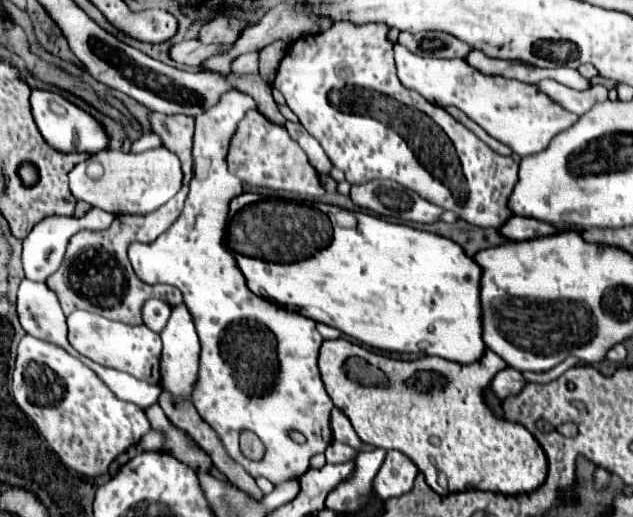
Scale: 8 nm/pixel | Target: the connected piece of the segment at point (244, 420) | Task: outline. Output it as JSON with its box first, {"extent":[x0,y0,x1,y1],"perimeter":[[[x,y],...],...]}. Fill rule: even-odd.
{"extent":[128,90,334,486],"perimeter":[[[230,90],[226,92],[216,106],[196,116],[196,132],[194,132],[194,176],[190,182],[190,194],[186,198],[184,210],[180,218],[154,242],[142,244],[134,242],[128,248],[128,256],[132,268],[140,280],[146,284],[170,284],[182,292],[184,304],[192,314],[202,354],[200,354],[200,372],[198,384],[194,388],[194,406],[198,414],[216,430],[226,452],[232,460],[244,466],[244,470],[252,476],[264,476],[274,486],[292,478],[300,478],[310,468],[310,458],[322,454],[332,442],[330,428],[330,412],[334,408],[330,396],[324,390],[324,384],[318,374],[318,350],[322,346],[322,336],[316,330],[316,322],[300,316],[296,312],[288,312],[286,308],[252,294],[246,286],[242,272],[236,266],[236,260],[230,252],[226,252],[224,234],[228,224],[228,204],[234,196],[242,192],[242,182],[228,172],[226,154],[228,142],[244,118],[248,110],[258,110],[258,104],[252,96],[244,92]],[[242,430],[254,432],[266,446],[266,456],[260,462],[252,462],[244,458],[238,446],[238,436]],[[290,430],[298,430],[306,436],[306,444],[296,444],[288,438]]]}

